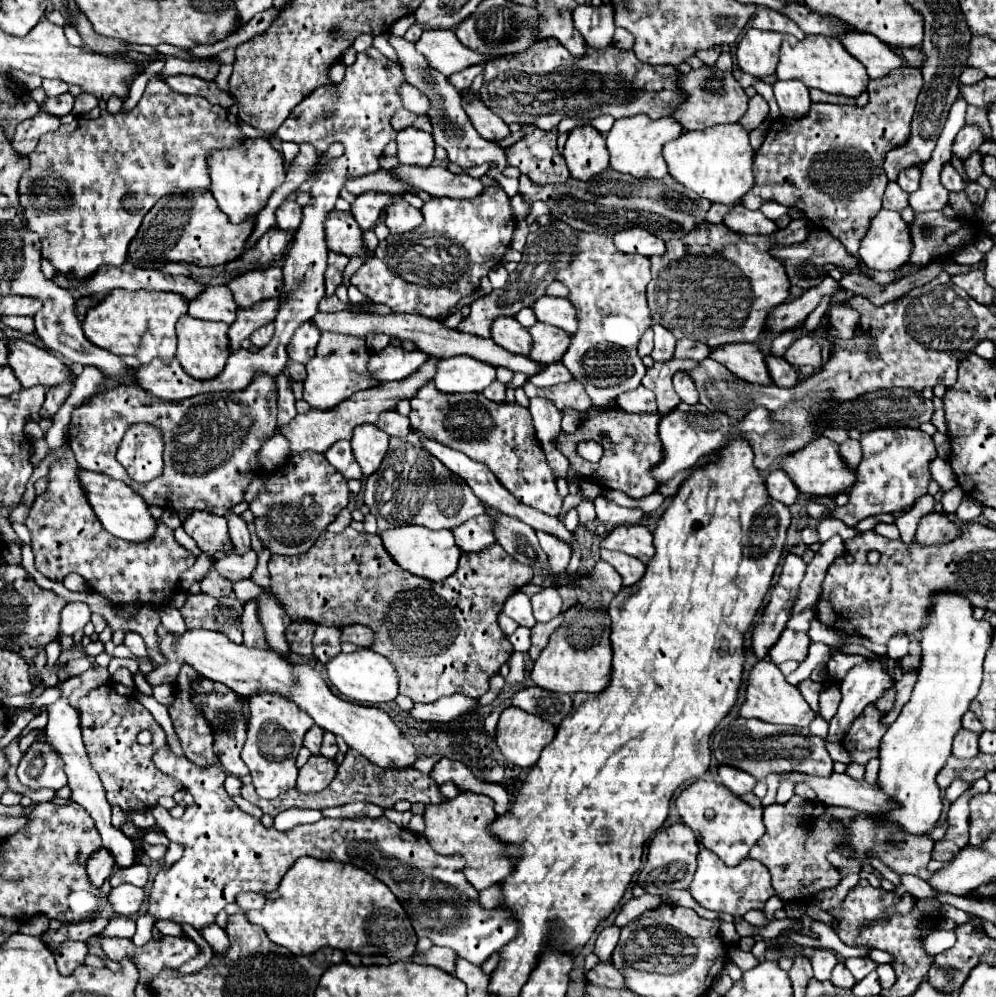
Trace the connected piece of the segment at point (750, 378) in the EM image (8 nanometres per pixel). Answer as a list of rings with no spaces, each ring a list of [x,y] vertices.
[[[734,343],[720,345],[718,349],[710,349],[710,359],[722,363],[728,371],[748,383],[772,385],[770,375],[766,371],[766,361],[760,349],[752,343]]]

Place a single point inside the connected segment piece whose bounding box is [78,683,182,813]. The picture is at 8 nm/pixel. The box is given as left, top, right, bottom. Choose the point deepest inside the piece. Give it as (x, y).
(111, 722)

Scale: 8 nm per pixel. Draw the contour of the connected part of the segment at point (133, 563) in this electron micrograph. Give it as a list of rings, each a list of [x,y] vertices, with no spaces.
[[[68,447],[64,457],[50,465],[48,489],[36,497],[26,519],[26,527],[32,535],[36,569],[52,581],[62,581],[68,573],[78,573],[94,591],[116,603],[140,601],[162,607],[164,599],[170,599],[176,593],[182,571],[194,565],[194,555],[174,539],[172,529],[164,523],[158,525],[156,537],[148,543],[128,543],[118,541],[118,537],[110,537],[94,517],[94,511],[86,501],[86,493],[82,493],[78,473],[80,465]]]

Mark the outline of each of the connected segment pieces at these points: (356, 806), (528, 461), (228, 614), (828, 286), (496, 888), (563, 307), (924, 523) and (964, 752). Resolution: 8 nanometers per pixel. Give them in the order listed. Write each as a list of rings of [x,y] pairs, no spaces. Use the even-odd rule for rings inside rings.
[[[350,803],[350,805],[342,805],[342,807],[330,807],[330,809],[322,809],[324,817],[340,817],[340,819],[348,819],[348,817],[382,817],[382,807],[372,805],[372,803]]]
[[[426,383],[412,397],[410,427],[428,439],[434,439],[450,449],[462,451],[474,461],[484,463],[498,481],[524,505],[530,505],[546,515],[558,515],[562,497],[558,495],[552,471],[542,455],[532,425],[532,415],[520,405],[492,403],[480,393],[446,395],[440,393],[434,383]]]
[[[198,593],[186,599],[180,613],[188,629],[194,629],[194,627],[218,629],[230,641],[236,641],[236,643],[242,641],[242,631],[240,631],[242,603],[238,599],[232,599],[232,597],[212,599]]]
[[[826,277],[820,285],[808,289],[802,297],[798,299],[790,299],[778,307],[774,307],[770,313],[768,313],[768,319],[766,319],[766,327],[770,331],[784,331],[784,329],[796,329],[800,327],[806,317],[810,315],[810,311],[816,309],[818,301],[824,297],[824,295],[830,295],[834,297],[836,293],[840,291],[840,285],[838,281],[834,281],[832,277]]]
[[[492,885],[484,891],[480,891],[478,895],[478,905],[482,905],[482,909],[494,909],[498,907],[502,901],[502,887],[500,885]]]
[[[540,297],[534,305],[532,311],[538,321],[560,327],[566,331],[566,335],[574,335],[578,321],[576,321],[576,309],[568,299],[560,297]]]
[[[930,513],[930,515],[922,517],[915,539],[922,547],[930,547],[930,545],[950,543],[950,541],[958,539],[960,535],[962,535],[960,527],[956,523],[952,523],[946,515]]]
[[[960,729],[954,737],[954,747],[952,747],[952,755],[958,759],[970,759],[974,755],[978,755],[978,733],[972,733],[968,729]]]

